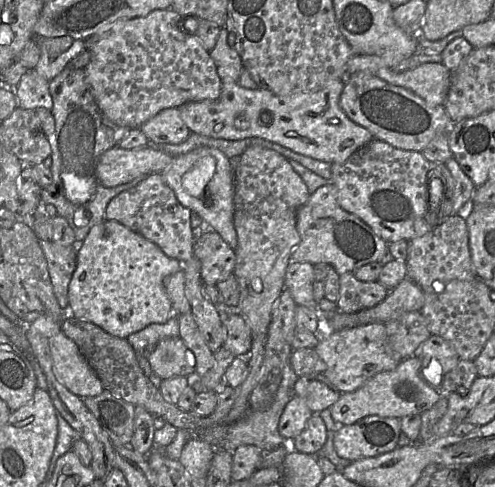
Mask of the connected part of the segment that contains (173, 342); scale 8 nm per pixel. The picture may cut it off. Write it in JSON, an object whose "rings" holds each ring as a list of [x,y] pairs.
{"rings":[[[180,337],[158,342],[148,358],[153,374],[161,380],[174,376],[194,377],[194,363]]]}

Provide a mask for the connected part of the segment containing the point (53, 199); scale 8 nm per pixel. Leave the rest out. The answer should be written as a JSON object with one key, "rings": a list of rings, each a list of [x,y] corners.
{"rings":[[[65,67],[50,81],[49,92],[53,99],[51,113],[55,119],[55,132],[49,138],[52,183],[42,188],[41,204],[56,207],[56,216],[67,220],[78,245],[94,225],[105,219],[106,207],[111,199],[135,187],[146,176],[112,188],[104,187],[96,177],[95,168],[101,154],[118,145],[131,129],[113,123],[102,113],[86,83],[84,68]]]}

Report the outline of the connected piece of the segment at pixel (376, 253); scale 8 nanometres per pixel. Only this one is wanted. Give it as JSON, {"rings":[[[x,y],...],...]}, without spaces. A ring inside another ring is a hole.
{"rings":[[[328,182],[310,194],[307,202],[297,212],[296,227],[300,242],[291,254],[291,262],[327,264],[338,275],[353,272],[371,262],[380,262],[388,252],[388,243],[385,240],[359,217],[339,206],[337,189],[332,182]]]}

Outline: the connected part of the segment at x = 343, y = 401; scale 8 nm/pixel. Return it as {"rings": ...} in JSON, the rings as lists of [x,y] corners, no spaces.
{"rings":[[[410,356],[390,371],[376,374],[353,392],[340,393],[338,400],[329,408],[333,421],[339,425],[351,425],[364,417],[377,415],[401,419],[429,410],[441,398],[438,389],[429,386],[420,376],[421,360]]]}

